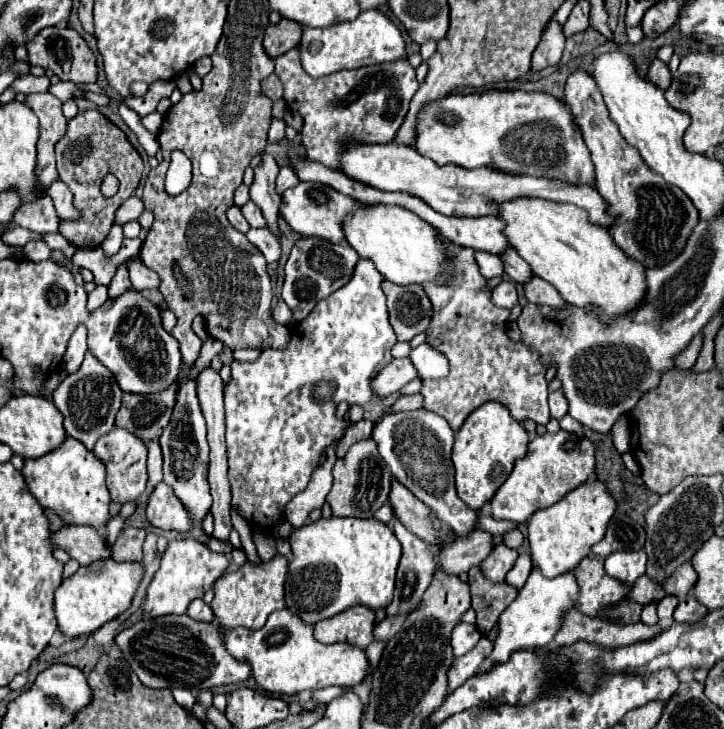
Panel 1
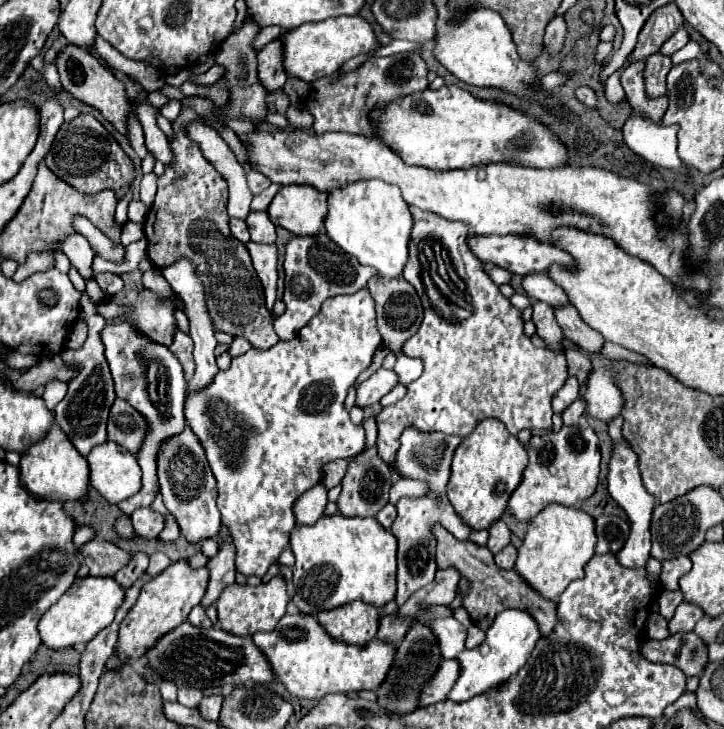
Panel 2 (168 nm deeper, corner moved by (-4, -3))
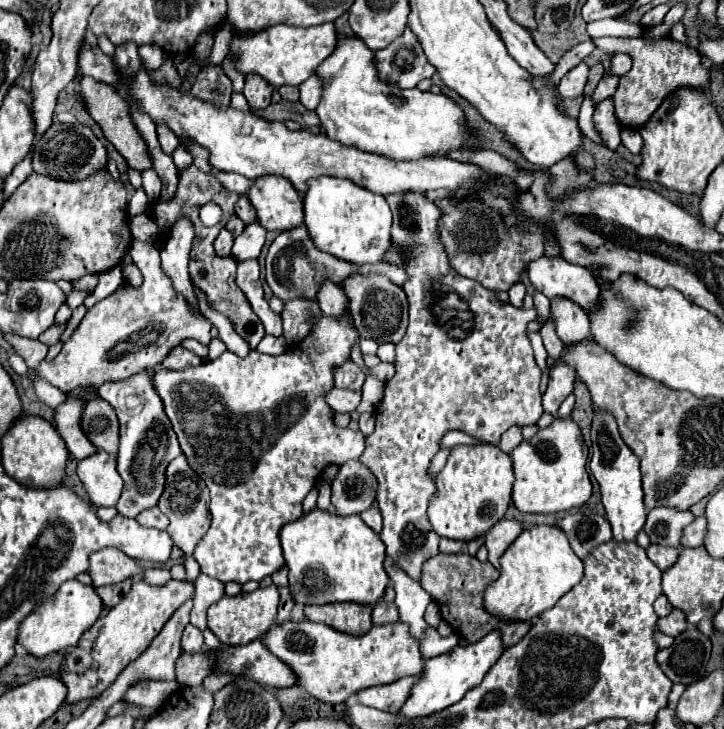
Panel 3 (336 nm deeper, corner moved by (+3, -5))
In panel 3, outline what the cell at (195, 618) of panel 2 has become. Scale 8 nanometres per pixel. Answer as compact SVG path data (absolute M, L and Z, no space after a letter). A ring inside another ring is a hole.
M188 624L188 626L184 628L184 634L182 634L182 650L188 652L188 654L194 654L194 652L200 652L202 646L204 646L202 632L200 632L196 626Z

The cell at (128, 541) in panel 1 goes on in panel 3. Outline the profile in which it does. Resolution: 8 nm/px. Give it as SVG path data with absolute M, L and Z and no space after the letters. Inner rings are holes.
M126 578L124 582L118 582L112 586L100 586L96 588L96 592L100 592L100 598L104 598L104 606L112 608L130 592L130 586L132 586L132 578Z

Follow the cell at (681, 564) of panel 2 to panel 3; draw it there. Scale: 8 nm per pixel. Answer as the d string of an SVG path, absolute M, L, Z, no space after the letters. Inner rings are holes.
M652 544L648 550L646 550L648 558L662 570L666 572L668 568L674 566L674 562L678 560L678 550L672 550L672 548L662 548L662 546L656 546Z

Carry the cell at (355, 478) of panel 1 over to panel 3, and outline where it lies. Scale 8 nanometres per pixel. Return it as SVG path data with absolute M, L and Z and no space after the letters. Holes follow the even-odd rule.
M346 462L332 484L332 506L336 514L362 514L376 500L376 476L362 462Z

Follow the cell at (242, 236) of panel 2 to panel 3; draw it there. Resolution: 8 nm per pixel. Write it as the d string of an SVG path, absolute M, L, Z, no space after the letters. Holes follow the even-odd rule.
M222 228L220 234L218 234L218 238L216 238L216 242L214 242L216 254L220 254L220 256L230 256L232 244L234 244L234 236L232 236L232 232L228 232L226 228Z

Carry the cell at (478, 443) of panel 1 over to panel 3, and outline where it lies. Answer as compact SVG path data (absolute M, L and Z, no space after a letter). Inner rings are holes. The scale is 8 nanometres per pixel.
M488 442L474 446L454 446L448 462L436 478L436 494L428 506L428 518L434 530L452 540L474 540L486 534L506 514L512 498L514 468L510 454Z

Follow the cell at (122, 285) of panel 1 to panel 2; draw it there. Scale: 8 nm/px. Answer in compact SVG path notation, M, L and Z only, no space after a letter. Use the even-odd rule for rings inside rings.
M83 294L81 300L79 300L79 314L89 328L87 340L77 350L67 348L67 350L61 352L61 358L67 364L79 364L81 372L77 374L77 378L73 378L69 382L67 396L53 410L57 424L61 426L61 430L69 436L73 446L83 456L87 456L93 446L99 446L107 440L107 430L105 430L107 416L109 416L109 408L111 408L113 400L117 398L115 388L113 388L113 378L111 378L111 372L109 372L109 366L107 366L107 360L105 360L105 354L103 354L105 348L103 348L103 342L101 342L101 330L105 326L105 320L95 312L95 308L97 308L97 304L93 304L89 300L89 296Z

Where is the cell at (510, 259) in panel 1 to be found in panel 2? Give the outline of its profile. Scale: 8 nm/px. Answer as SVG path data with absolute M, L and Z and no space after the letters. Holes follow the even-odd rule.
M529 274L529 276L525 276L523 286L525 286L525 290L527 290L527 294L531 298L547 302L553 308L563 308L563 306L569 304L569 298L563 292L563 288L553 284L551 278L545 276L545 274Z

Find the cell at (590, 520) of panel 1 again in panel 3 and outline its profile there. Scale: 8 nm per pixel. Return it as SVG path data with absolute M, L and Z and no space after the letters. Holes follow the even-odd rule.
M534 526L524 530L500 558L500 578L484 594L486 608L506 620L532 620L552 608L584 576L584 564L560 526Z

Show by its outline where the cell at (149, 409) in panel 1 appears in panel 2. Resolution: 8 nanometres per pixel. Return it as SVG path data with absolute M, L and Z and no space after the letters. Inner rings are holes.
M117 398L107 418L107 438L123 446L127 452L137 454L143 444L145 432L147 422L143 420L143 416L139 416L139 412L131 404Z

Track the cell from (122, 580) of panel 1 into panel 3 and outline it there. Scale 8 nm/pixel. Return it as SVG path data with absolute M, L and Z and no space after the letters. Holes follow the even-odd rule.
M68 580L60 586L56 594L46 598L28 618L24 618L18 634L18 642L34 656L48 656L52 652L64 652L70 646L76 646L86 630L94 626L104 610L102 598L96 594L94 586L86 586L78 580Z

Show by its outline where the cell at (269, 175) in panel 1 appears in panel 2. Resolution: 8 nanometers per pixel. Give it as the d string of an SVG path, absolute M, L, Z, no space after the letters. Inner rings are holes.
M255 170L247 174L247 184L249 184L249 190L253 194L257 194L257 190L261 192L261 188L269 188L271 186L271 182L267 182L267 178L263 178L263 174L255 172Z

